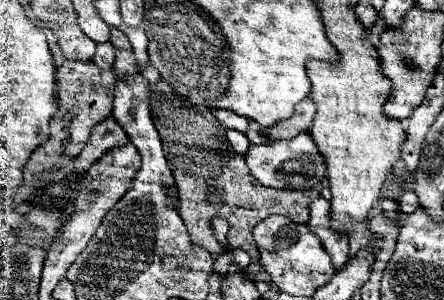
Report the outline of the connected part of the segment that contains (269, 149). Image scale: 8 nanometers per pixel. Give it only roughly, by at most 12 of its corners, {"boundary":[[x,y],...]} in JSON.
{"boundary":[[310,133],[252,145],[246,165],[262,185],[318,189],[324,159]]}

